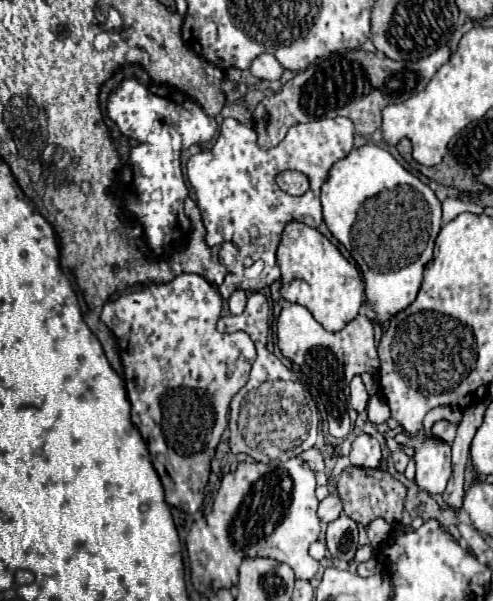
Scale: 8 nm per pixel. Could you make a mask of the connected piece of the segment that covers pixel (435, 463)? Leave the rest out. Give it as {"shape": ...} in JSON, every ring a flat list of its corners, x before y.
{"shape":[[396,434,396,440,400,444,408,444,416,450,416,486,422,492,428,492,430,496,442,494,446,490,446,484,452,474,451,446,446,442,440,442,436,438,424,436,422,440,416,438,404,438,406,434]]}

